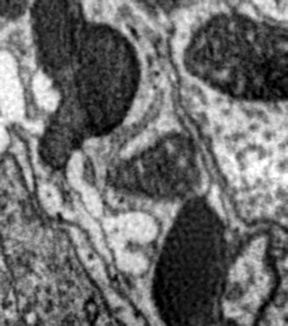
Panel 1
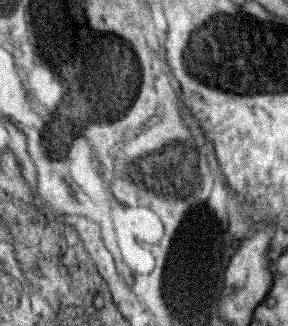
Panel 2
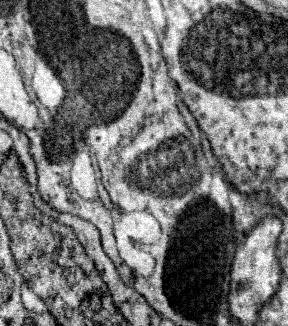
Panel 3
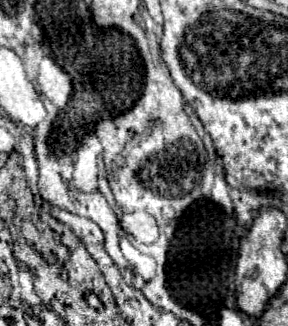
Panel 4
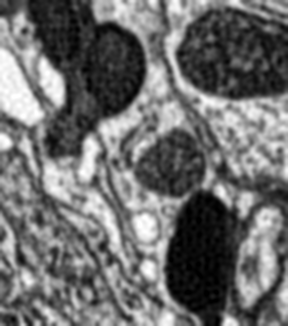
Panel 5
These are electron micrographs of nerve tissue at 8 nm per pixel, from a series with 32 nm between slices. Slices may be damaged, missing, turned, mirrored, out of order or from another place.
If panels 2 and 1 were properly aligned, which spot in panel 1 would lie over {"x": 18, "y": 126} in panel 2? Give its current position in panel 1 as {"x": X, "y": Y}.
{"x": 22, "y": 133}

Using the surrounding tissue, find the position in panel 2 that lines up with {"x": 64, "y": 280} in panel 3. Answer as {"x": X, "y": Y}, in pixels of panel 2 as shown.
{"x": 69, "y": 279}

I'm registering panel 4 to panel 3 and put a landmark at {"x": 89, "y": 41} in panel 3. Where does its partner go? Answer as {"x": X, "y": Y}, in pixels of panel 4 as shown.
{"x": 95, "y": 41}

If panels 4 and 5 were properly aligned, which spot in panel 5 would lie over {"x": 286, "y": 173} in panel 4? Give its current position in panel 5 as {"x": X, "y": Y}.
{"x": 287, "y": 174}

